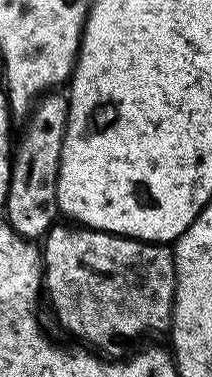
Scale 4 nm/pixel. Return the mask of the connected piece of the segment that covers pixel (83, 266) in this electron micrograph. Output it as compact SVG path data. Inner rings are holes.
M54 225L43 239L43 291L47 303L53 306L54 317L61 322L67 334L74 335L77 338L74 340L82 344L105 347L106 356L117 357L122 354L117 343L124 339L137 339L152 331L170 330L177 292L172 246L144 243L141 239L128 239L125 235L113 235L109 231L94 231L92 227L61 226Z

